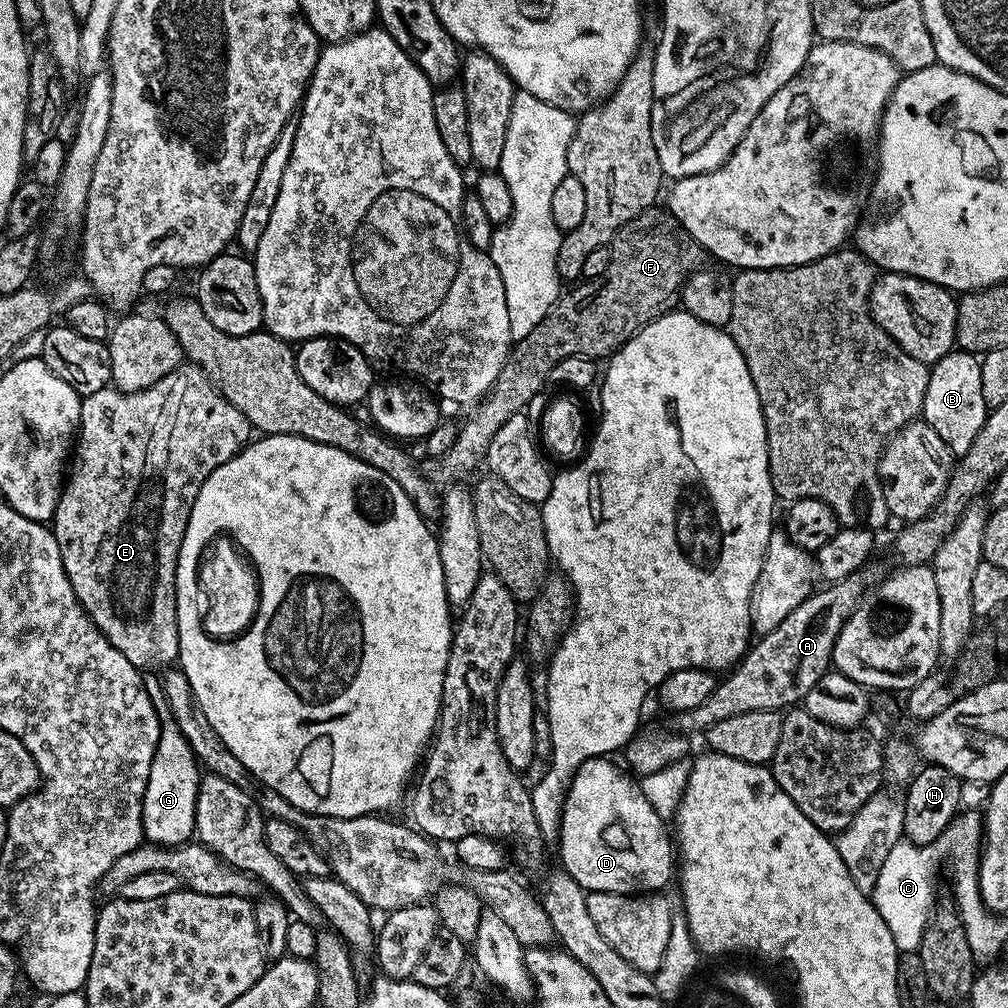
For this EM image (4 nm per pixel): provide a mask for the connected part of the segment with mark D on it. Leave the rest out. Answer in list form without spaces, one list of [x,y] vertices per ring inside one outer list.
[[[608,758],[587,760],[586,762],[582,762],[582,766],[578,766],[578,770],[572,776],[568,793],[564,799],[564,809],[562,810],[562,818],[560,819],[560,835],[558,837],[560,860],[564,863],[561,864],[563,871],[568,872],[570,878],[574,878],[574,882],[581,884],[588,892],[617,892],[619,896],[659,893],[661,890],[664,890],[664,887],[666,887],[671,880],[672,883],[674,880],[674,844],[670,839],[669,829],[668,832],[664,829],[665,821],[654,810],[654,806],[650,806],[650,802],[646,802],[639,783],[637,783],[623,767],[620,769],[618,765],[611,764],[612,762],[613,761]]]

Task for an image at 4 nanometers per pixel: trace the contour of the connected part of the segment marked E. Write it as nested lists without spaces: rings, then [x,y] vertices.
[[[181,362],[166,378],[158,378],[154,386],[143,388],[137,392],[121,392],[115,386],[98,390],[94,394],[83,397],[80,401],[80,427],[74,440],[74,455],[70,460],[70,471],[66,483],[61,487],[60,497],[56,503],[56,513],[52,515],[50,527],[56,536],[58,550],[62,554],[62,566],[66,570],[66,578],[70,578],[70,586],[78,598],[78,602],[86,610],[86,614],[98,626],[98,630],[130,662],[134,667],[167,669],[177,663],[180,654],[180,639],[178,638],[178,614],[176,613],[176,567],[178,554],[182,546],[182,538],[186,534],[186,526],[190,522],[190,510],[194,510],[194,502],[210,474],[218,466],[228,461],[229,456],[235,456],[241,448],[249,443],[254,429],[234,405],[229,402],[212,384],[210,378],[198,365],[191,362]]]

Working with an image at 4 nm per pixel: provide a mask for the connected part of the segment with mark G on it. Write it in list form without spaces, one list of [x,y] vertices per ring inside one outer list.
[[[170,718],[160,726],[160,741],[150,766],[150,778],[146,782],[146,794],[142,802],[144,815],[144,840],[171,846],[187,844],[195,833],[195,802],[198,798],[202,768],[178,726]]]

